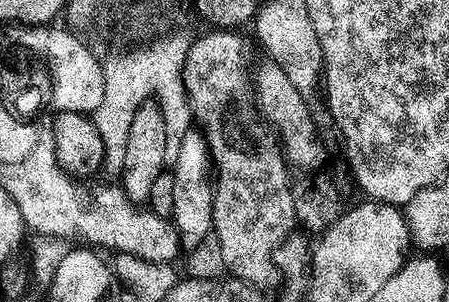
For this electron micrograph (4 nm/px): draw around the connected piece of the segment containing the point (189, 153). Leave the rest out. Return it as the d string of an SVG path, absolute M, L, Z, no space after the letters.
M185 131L180 134L181 142L177 145L177 162L171 165L171 172L175 179L175 207L172 222L181 234L181 244L186 250L194 249L205 237L210 236L213 227L213 187L215 184L215 166L213 158L209 156L209 144L204 136L197 131Z

